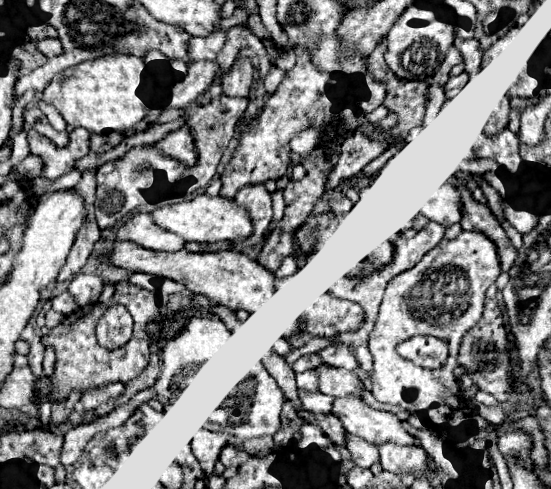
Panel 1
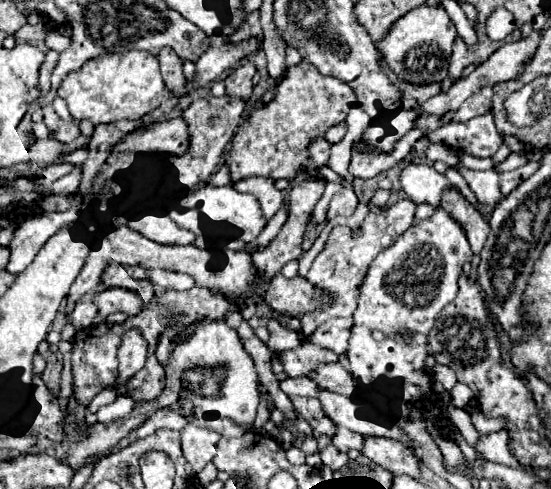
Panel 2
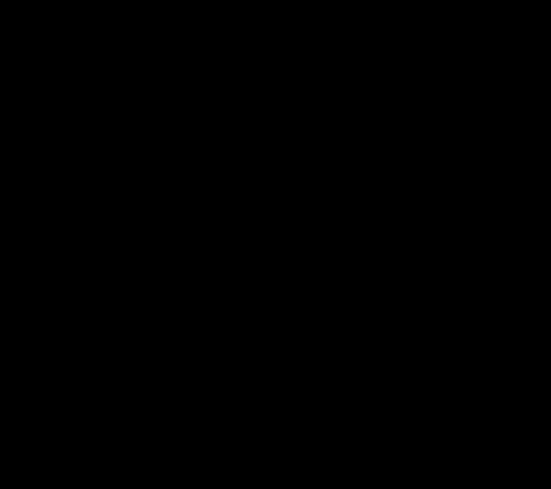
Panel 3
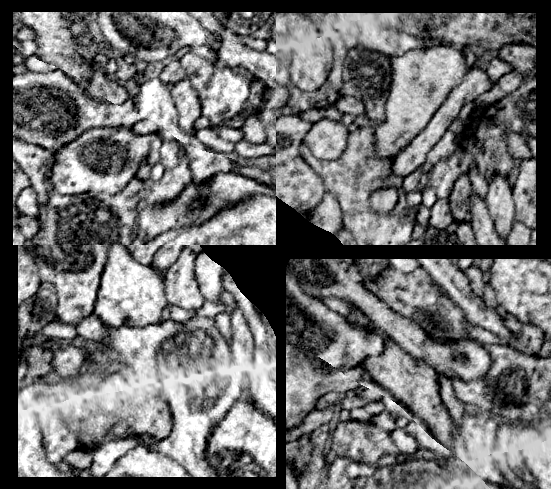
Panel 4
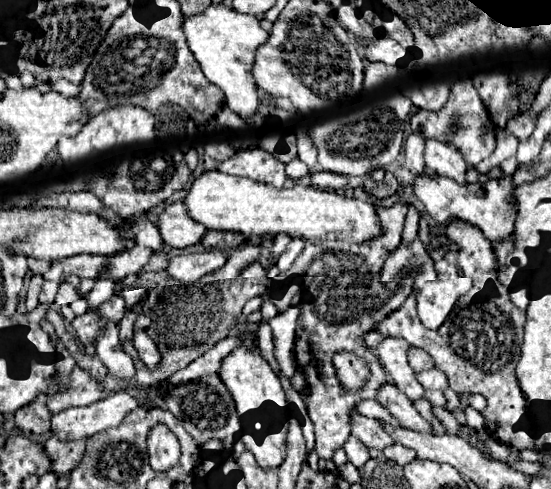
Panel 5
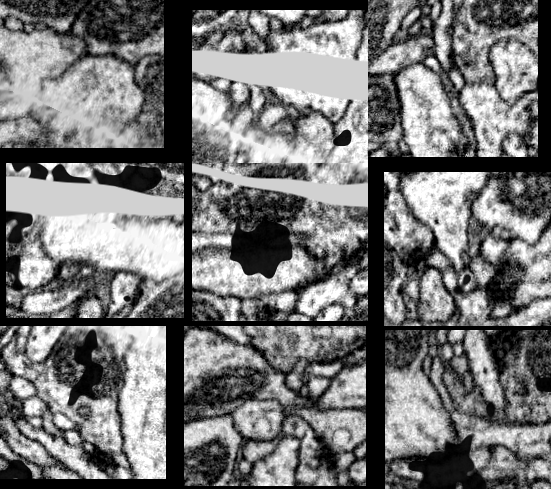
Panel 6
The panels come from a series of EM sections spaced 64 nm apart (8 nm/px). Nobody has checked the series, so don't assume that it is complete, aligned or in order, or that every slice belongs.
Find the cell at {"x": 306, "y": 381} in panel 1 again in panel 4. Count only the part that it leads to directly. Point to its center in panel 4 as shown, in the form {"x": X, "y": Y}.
{"x": 518, "y": 148}

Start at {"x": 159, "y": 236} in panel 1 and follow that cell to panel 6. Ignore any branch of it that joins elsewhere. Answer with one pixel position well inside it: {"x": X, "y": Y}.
{"x": 33, "y": 270}

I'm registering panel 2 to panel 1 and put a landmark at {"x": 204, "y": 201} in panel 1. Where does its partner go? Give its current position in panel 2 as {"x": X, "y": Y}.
{"x": 206, "y": 193}

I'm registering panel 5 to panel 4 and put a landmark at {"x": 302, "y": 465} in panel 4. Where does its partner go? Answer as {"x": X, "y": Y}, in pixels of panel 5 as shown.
{"x": 78, "y": 386}

